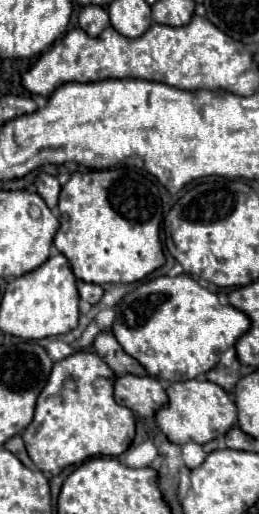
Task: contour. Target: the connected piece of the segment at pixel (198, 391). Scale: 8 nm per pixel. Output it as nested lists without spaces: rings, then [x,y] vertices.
[[[209,380],[175,382],[167,388],[167,396],[169,396],[169,404],[155,414],[155,422],[159,430],[167,436],[167,440],[173,444],[183,446],[191,440],[197,444],[205,444],[209,440],[223,438],[237,422],[235,402],[227,396],[227,392],[221,386]]]

